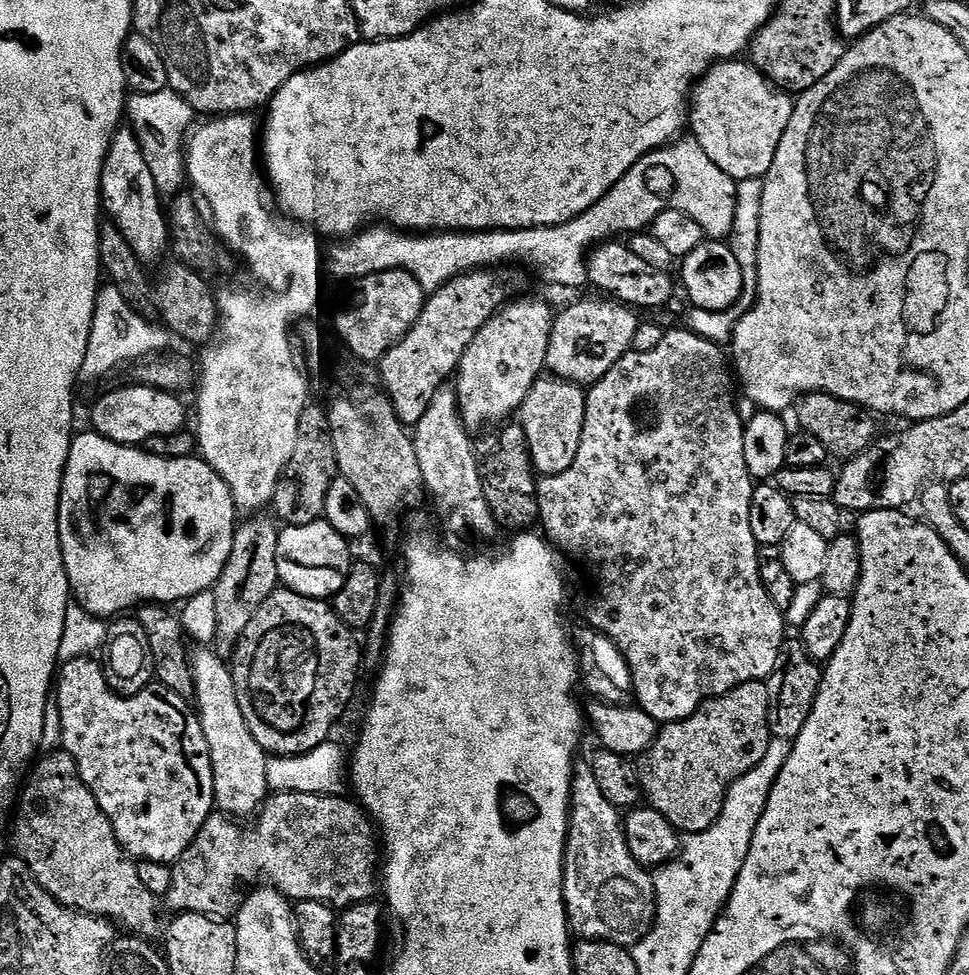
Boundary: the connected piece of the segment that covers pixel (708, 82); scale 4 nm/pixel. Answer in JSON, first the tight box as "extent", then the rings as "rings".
{"extent":[686,58,794,182],"rings":[[[733,58],[717,62],[696,81],[686,108],[686,124],[690,132],[692,128],[691,139],[704,151],[706,158],[710,158],[714,166],[718,166],[718,170],[737,182],[759,181],[767,176],[774,162],[774,154],[778,154],[778,142],[782,142],[782,134],[786,134],[794,100],[784,92],[775,92],[758,69],[751,68],[742,61],[743,59]]]}

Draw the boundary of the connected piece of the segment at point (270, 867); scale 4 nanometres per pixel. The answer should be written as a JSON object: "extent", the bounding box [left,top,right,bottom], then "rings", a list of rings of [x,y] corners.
{"extent":[202,792,378,910],"rings":[[[277,792],[269,795],[269,800],[263,801],[262,807],[259,809],[258,815],[255,817],[256,828],[252,828],[248,833],[239,832],[233,822],[227,815],[212,814],[205,820],[202,829],[202,836],[212,843],[212,848],[218,855],[224,859],[224,864],[228,867],[228,872],[232,876],[236,876],[240,872],[239,864],[244,868],[249,868],[252,872],[257,872],[261,876],[265,885],[271,886],[277,892],[282,893],[289,901],[297,902],[302,900],[309,900],[327,906],[329,909],[340,908],[339,910],[347,910],[354,904],[362,904],[371,901],[371,896],[378,892],[378,836],[374,831],[373,821],[370,819],[367,812],[355,799],[349,798],[346,800],[343,795],[339,796],[319,796],[312,793],[296,793],[296,792]]]}

